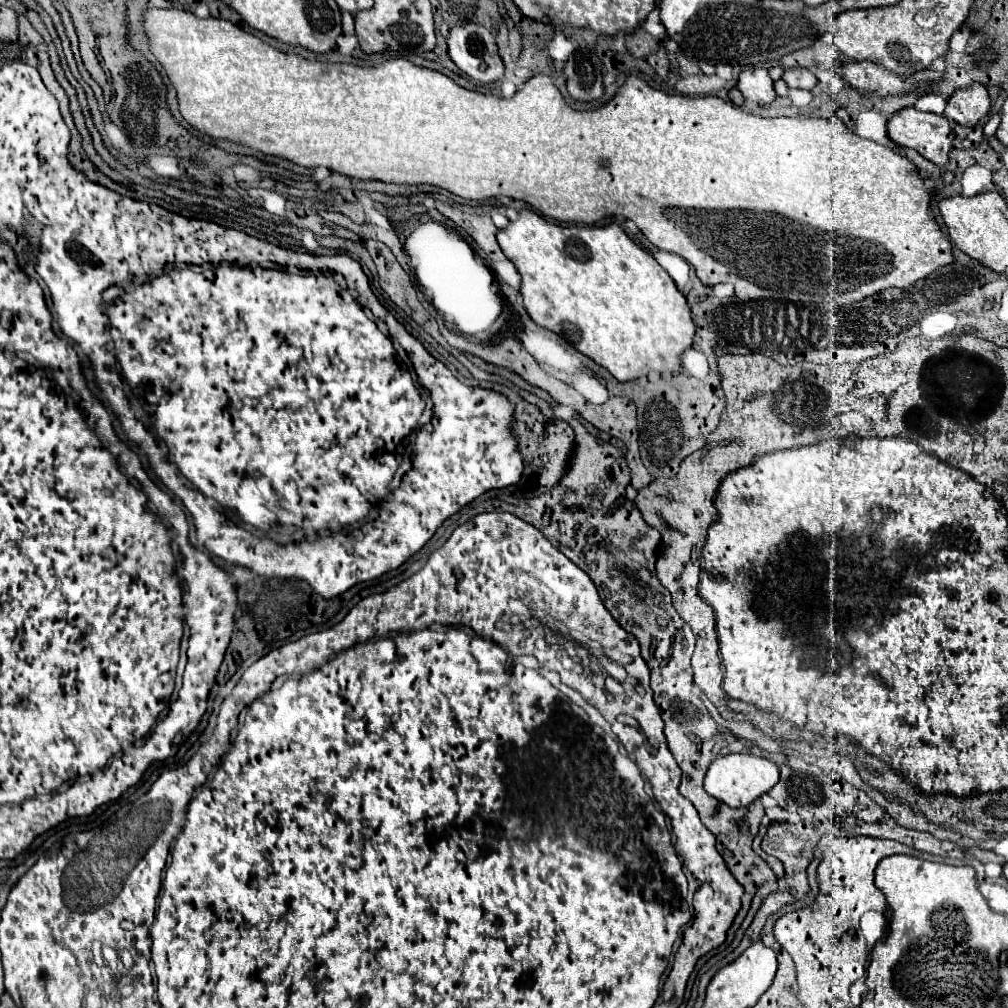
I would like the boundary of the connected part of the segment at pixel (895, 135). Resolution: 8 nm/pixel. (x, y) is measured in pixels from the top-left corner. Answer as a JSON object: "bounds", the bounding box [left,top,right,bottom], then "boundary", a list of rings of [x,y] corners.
{"bounds":[887,107,953,165],"boundary":[[[905,107],[887,121],[887,137],[915,149],[935,165],[945,165],[953,147],[953,127],[943,115],[923,113],[915,107]]]}

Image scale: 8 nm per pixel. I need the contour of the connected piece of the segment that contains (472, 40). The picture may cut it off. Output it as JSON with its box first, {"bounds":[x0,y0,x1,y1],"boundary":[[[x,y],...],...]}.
{"bounds":[447,25,503,83],"boundary":[[[459,25],[447,37],[449,57],[473,81],[495,83],[503,77],[503,61],[497,55],[495,37],[481,25]]]}

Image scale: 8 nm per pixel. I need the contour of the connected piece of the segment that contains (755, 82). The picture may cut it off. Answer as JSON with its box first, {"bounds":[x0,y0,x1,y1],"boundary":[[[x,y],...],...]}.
{"bounds":[737,67,777,107],"boundary":[[[745,67],[739,73],[737,89],[743,93],[747,107],[773,103],[777,97],[775,89],[773,89],[773,81],[771,81],[767,69],[763,69],[763,67]]]}

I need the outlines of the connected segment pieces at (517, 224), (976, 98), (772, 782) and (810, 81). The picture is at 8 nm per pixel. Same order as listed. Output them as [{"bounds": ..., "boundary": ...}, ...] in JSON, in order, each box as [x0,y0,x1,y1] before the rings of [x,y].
[{"bounds":[497,209,695,381],"boundary":[[[525,209],[517,221],[511,221],[507,229],[497,233],[497,241],[521,275],[521,295],[531,319],[567,339],[579,353],[605,367],[617,381],[633,381],[645,377],[649,371],[677,373],[681,369],[681,355],[693,345],[695,335],[687,301],[669,273],[637,247],[619,225],[561,227]]]},{"bounds":[945,83,989,125],"boundary":[[[973,83],[971,87],[957,89],[947,101],[945,117],[959,125],[977,125],[989,113],[989,95],[983,83]]]},{"bounds":[705,753,779,807],"boundary":[[[731,753],[725,757],[717,757],[711,763],[711,767],[705,775],[705,791],[729,807],[747,807],[749,803],[759,799],[763,793],[773,789],[777,785],[777,781],[779,781],[779,769],[773,761],[761,759],[755,755]]]},{"bounds":[783,67,817,91],"boundary":[[[793,67],[793,69],[787,69],[783,73],[783,81],[793,89],[807,89],[807,91],[813,91],[813,87],[817,85],[817,77],[805,69],[805,67]]]}]

